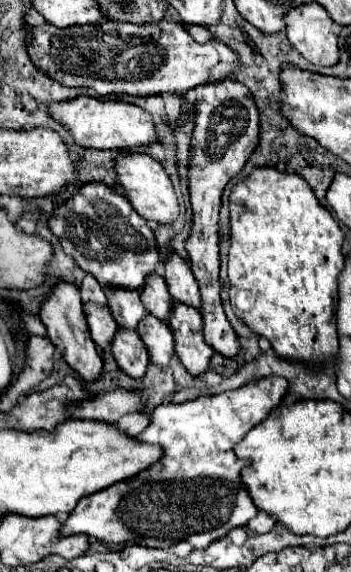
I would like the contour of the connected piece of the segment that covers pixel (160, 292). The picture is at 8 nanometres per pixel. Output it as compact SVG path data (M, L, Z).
M152 274L142 288L142 302L150 314L160 320L168 320L172 312L172 298L168 286L160 274Z

